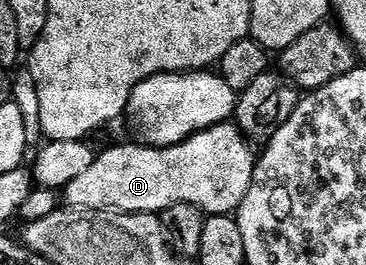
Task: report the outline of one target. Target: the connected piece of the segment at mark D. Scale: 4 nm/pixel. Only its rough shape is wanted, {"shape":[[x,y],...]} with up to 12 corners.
{"shape":[[231,121],[100,150],[69,207],[239,210],[256,158]]}

